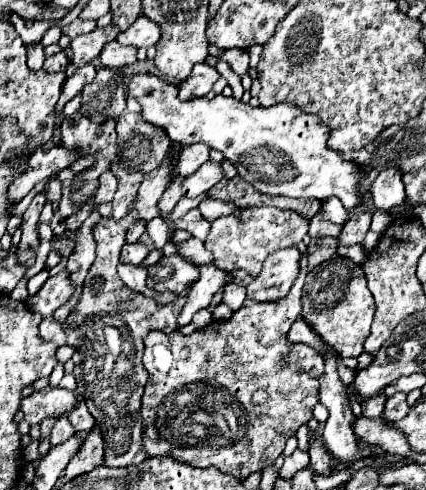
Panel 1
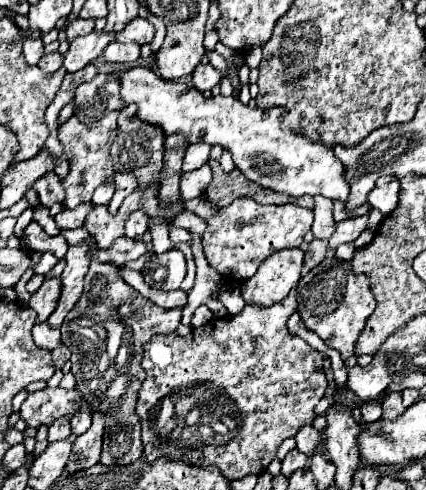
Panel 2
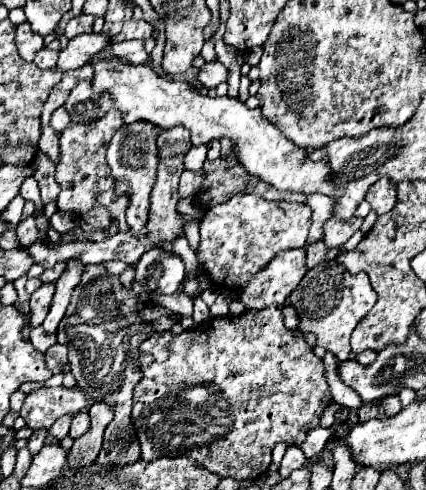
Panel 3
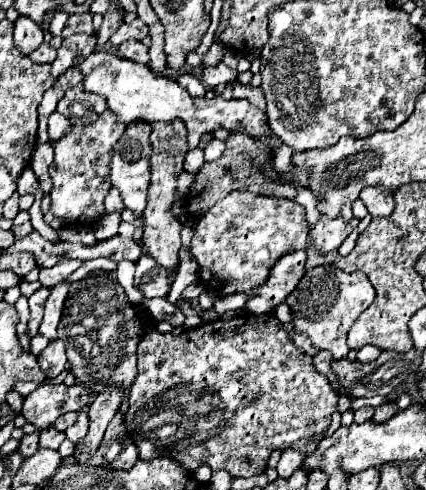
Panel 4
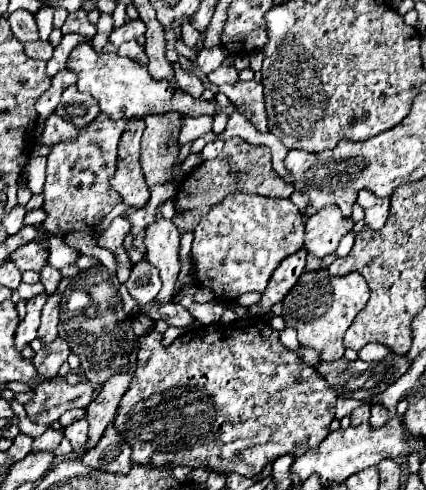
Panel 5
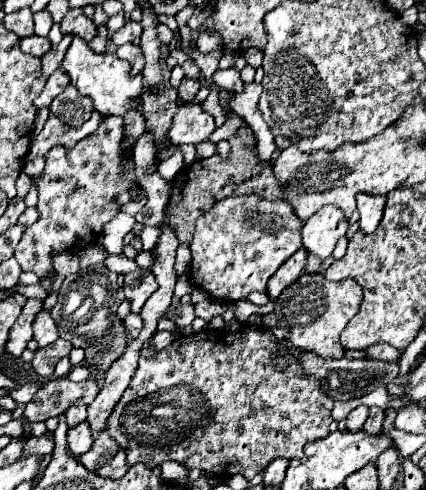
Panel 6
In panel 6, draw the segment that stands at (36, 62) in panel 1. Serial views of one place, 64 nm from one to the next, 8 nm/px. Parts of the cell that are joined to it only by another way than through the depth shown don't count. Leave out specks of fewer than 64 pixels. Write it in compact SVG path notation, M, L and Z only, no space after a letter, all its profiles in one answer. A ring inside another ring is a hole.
M22 8L18 12L6 14L4 18L4 26L8 30L12 30L16 36L20 38L28 38L34 36L34 20L32 20L32 10L30 8Z

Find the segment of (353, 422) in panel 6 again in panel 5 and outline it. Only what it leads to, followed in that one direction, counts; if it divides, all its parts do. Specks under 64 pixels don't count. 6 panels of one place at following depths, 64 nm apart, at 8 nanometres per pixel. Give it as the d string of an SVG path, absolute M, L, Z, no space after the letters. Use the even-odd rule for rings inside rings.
M368 404L358 406L358 408L350 414L352 426L360 426L360 424L364 424L364 422L368 422L368 418L370 418L370 406L368 406Z

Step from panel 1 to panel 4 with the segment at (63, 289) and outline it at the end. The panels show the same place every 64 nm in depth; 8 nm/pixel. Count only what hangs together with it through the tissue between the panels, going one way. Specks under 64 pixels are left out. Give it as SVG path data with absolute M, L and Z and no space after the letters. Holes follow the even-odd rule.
M40 288L40 290L36 290L30 298L28 298L28 302L30 302L30 322L28 322L28 336L32 338L34 334L38 334L38 326L40 326L40 322L42 322L42 316L44 316L44 302L46 302L46 298L50 296L50 288Z

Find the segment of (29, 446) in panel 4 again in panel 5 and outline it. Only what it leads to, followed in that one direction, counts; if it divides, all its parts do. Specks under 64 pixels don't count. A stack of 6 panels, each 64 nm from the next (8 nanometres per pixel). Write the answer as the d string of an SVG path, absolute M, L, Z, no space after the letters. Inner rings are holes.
M20 434L20 436L16 436L16 440L14 440L12 448L8 450L8 454L18 462L18 460L22 460L26 454L30 454L30 450L32 450L32 438Z

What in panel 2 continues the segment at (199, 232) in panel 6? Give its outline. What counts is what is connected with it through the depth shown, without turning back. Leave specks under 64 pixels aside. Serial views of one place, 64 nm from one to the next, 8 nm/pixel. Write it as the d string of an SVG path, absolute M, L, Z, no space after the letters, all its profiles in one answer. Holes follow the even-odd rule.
M252 198L234 200L208 220L208 230L202 236L202 246L208 264L222 274L224 280L244 282L252 278L258 266L274 252L284 248L298 248L304 234L312 226L312 210L296 204L260 206Z

